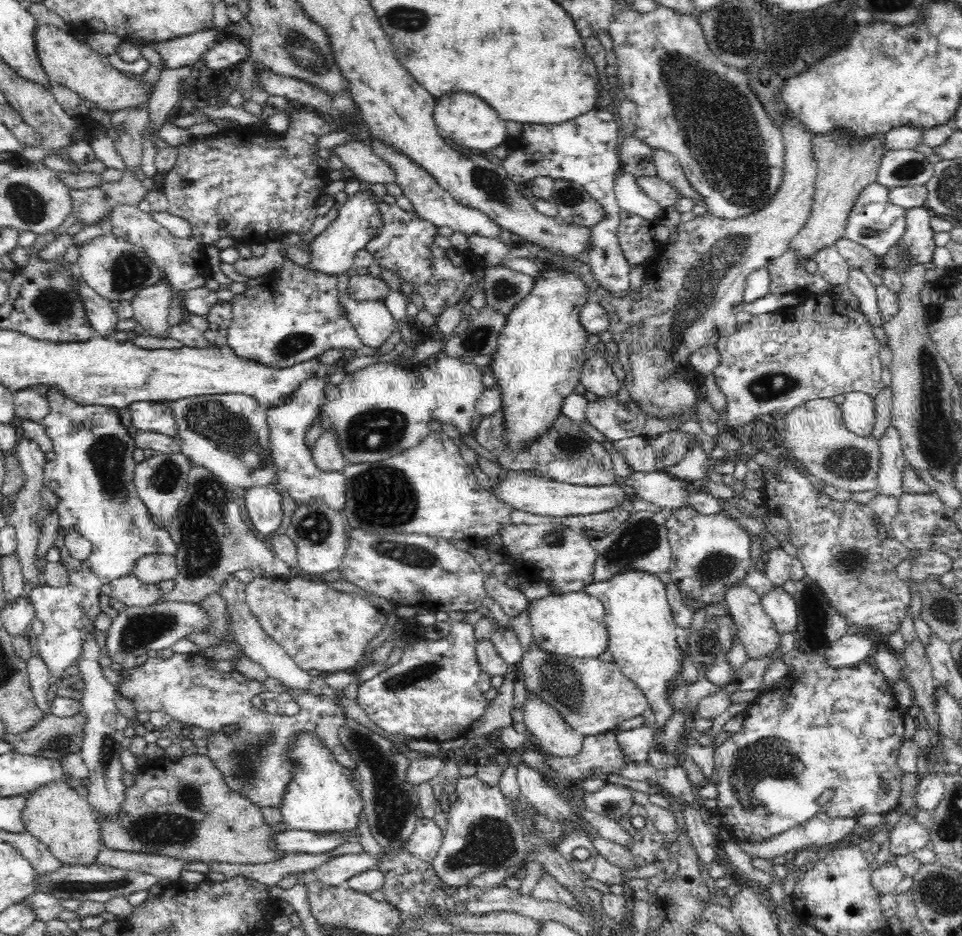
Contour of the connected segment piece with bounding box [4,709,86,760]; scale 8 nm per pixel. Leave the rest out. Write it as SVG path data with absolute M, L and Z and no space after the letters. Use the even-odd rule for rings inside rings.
M84 709L66 718L48 713L34 728L8 735L4 741L10 744L10 750L17 753L59 760L64 754L80 753L84 742L84 724Z

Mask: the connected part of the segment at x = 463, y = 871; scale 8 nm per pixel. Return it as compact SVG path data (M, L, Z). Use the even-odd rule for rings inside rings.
M460 776L456 784L457 800L447 812L447 827L443 842L431 867L436 876L452 888L468 885L474 876L504 868L509 872L524 865L528 858L529 842L523 826L516 818L512 806L502 794L500 785L488 785L478 777Z

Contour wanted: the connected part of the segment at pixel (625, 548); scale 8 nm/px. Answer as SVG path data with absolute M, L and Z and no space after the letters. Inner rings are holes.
M632 512L628 520L618 526L611 534L602 539L592 538L590 545L598 552L598 560L594 568L594 583L605 582L614 576L632 570L658 575L669 571L671 547L668 539L666 520L672 512Z

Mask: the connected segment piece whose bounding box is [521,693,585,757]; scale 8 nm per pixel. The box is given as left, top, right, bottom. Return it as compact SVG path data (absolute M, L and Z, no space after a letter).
M536 693L527 694L521 710L523 722L539 752L546 756L569 757L581 751L585 735L576 731L570 721Z

